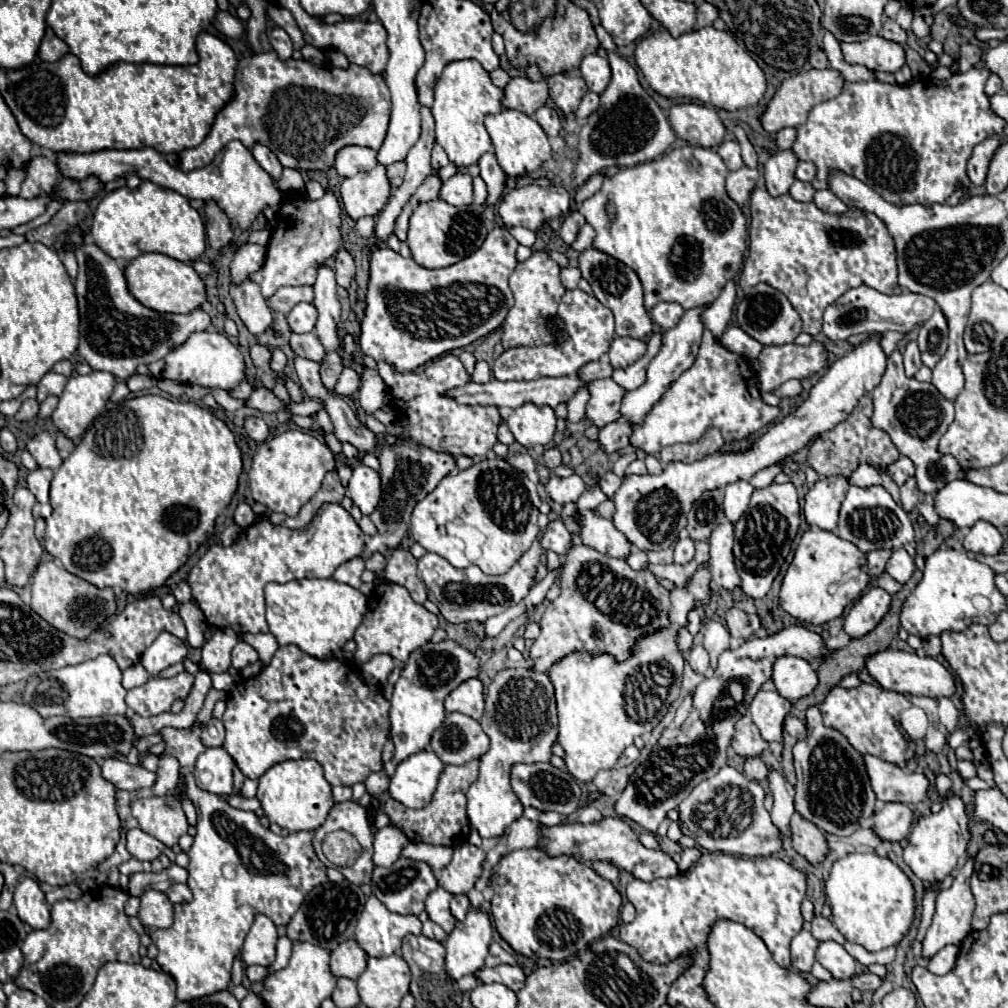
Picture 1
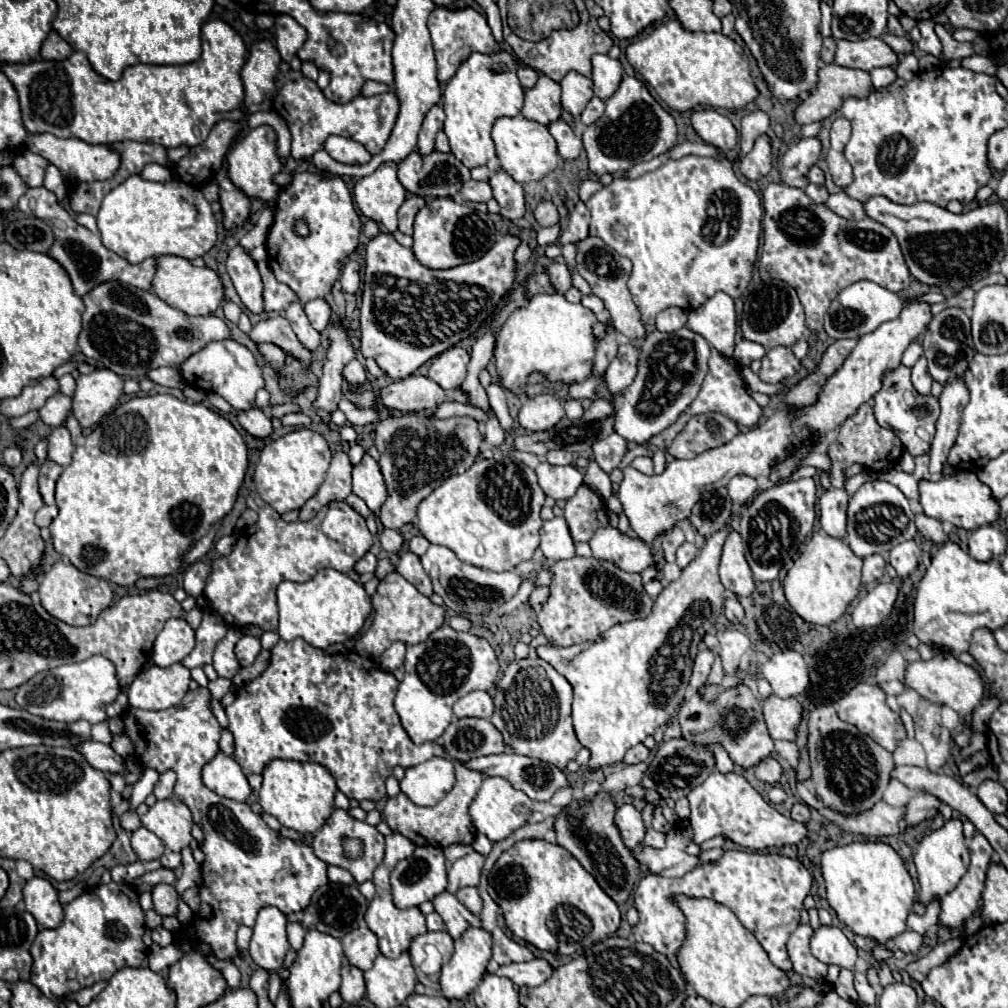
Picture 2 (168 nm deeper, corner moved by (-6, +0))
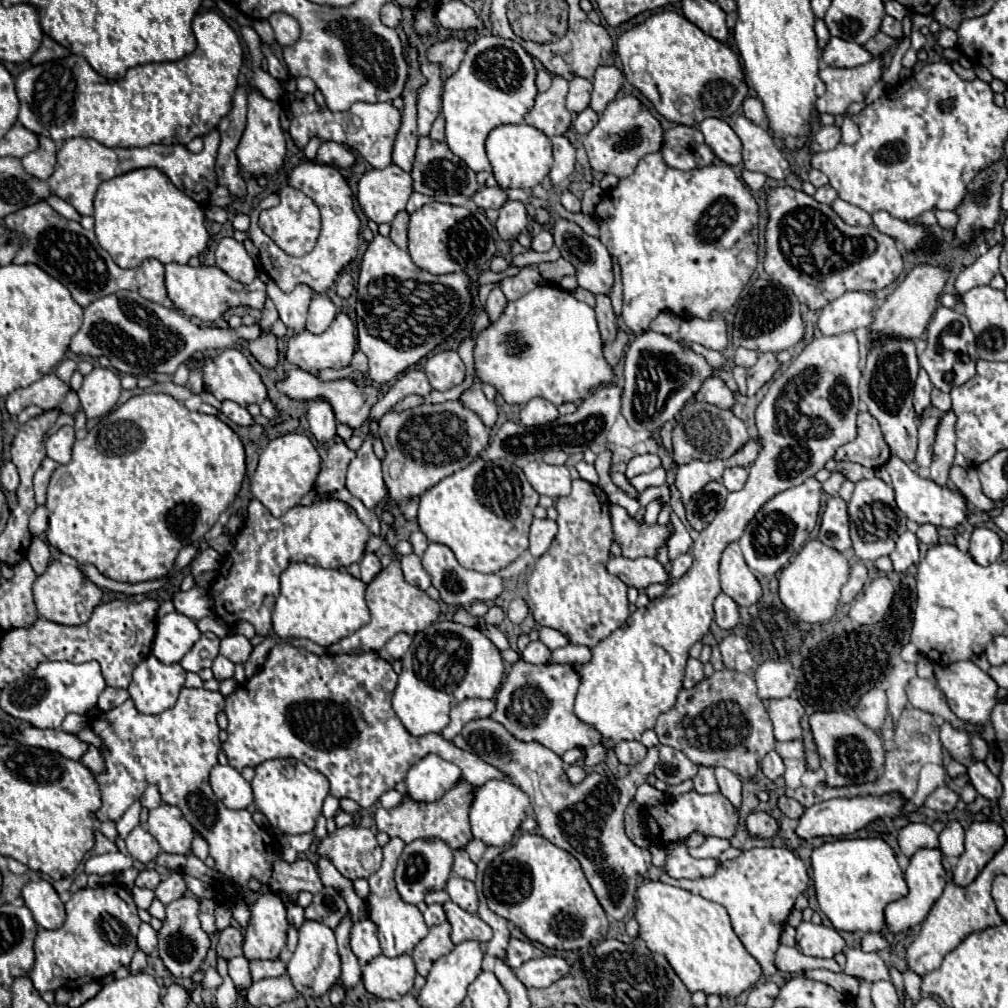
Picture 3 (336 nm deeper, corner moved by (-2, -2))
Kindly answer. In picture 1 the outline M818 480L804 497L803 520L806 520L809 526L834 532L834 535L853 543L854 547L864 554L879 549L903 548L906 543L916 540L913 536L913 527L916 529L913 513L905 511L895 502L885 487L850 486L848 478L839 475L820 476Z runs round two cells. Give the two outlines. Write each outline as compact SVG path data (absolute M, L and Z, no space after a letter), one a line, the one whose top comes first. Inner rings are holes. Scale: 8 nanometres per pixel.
M820 476L805 494L804 518L809 526L836 532L840 508L849 490L848 478Z
M850 486L840 508L838 527L834 535L853 543L857 550L866 554L879 549L903 548L906 543L916 540L913 536L913 527L916 529L913 513L905 511L898 502L895 502L885 487Z

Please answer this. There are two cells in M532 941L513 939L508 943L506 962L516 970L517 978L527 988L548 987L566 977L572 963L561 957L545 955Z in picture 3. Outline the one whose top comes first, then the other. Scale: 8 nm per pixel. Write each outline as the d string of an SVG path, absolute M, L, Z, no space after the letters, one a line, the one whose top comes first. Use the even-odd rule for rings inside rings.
M511 938L506 954L506 962L509 967L517 970L526 961L545 956L545 953L531 942L530 940L525 941Z
M545 955L523 963L521 968L516 970L516 976L527 988L544 988L566 977L571 967L569 960Z

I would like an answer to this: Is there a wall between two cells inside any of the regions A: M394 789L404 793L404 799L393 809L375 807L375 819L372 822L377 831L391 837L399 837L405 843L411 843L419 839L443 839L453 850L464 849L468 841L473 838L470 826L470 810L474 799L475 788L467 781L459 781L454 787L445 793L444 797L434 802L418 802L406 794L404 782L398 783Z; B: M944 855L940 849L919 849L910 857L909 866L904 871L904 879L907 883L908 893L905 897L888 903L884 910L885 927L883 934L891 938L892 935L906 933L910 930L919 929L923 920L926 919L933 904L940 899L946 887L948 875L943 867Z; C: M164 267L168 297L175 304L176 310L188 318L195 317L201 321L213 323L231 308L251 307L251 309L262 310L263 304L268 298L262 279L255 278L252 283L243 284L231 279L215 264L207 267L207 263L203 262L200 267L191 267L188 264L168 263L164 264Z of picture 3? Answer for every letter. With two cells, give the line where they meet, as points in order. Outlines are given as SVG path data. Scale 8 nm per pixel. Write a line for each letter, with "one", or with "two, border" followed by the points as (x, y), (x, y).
A: one
B: one
C: one

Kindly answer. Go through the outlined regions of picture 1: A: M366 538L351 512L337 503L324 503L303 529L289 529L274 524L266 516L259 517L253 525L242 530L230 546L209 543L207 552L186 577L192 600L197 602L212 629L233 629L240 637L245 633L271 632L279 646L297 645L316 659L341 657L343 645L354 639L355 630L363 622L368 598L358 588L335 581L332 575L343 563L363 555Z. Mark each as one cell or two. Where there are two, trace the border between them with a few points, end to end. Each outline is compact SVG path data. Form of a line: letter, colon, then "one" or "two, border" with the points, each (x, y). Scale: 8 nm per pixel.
A: two, border (331, 578), (300, 578), (282, 583), (270, 581), (263, 590), (265, 620), (270, 631)

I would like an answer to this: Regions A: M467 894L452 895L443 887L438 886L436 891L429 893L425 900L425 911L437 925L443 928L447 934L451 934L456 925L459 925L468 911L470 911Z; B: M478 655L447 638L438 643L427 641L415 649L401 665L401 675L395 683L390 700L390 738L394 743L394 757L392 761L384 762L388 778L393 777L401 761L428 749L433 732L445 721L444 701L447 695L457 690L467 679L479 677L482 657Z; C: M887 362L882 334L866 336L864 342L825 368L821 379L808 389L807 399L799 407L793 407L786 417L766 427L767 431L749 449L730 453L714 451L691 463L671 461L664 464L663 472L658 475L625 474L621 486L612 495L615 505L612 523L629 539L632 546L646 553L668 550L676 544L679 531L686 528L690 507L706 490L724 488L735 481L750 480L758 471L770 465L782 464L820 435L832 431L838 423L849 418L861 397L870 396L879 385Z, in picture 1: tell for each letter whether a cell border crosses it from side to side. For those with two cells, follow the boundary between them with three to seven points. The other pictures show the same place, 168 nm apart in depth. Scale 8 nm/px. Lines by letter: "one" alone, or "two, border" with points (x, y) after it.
A: two, border (453, 895), (449, 901), (449, 909), (450, 913), (459, 922)
B: one
C: one

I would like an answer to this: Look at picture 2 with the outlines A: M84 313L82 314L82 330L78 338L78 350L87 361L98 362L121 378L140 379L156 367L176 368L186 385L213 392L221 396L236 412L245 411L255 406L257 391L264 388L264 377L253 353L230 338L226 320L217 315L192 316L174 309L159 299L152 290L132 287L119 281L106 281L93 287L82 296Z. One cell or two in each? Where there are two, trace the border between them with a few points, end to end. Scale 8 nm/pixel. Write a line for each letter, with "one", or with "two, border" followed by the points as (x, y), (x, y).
A: two, border (229, 338), (210, 340), (175, 367)

